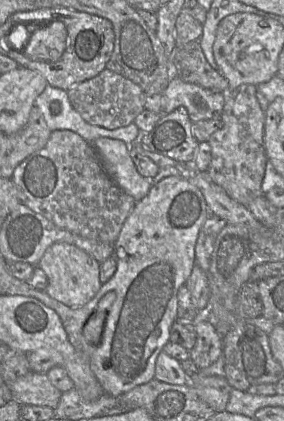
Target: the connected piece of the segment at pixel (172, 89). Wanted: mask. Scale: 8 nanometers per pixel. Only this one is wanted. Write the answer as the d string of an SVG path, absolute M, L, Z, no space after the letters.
M178 75L171 78L162 95L162 114L184 107L193 123L221 118L227 96L226 93L214 92L200 85L185 82Z

